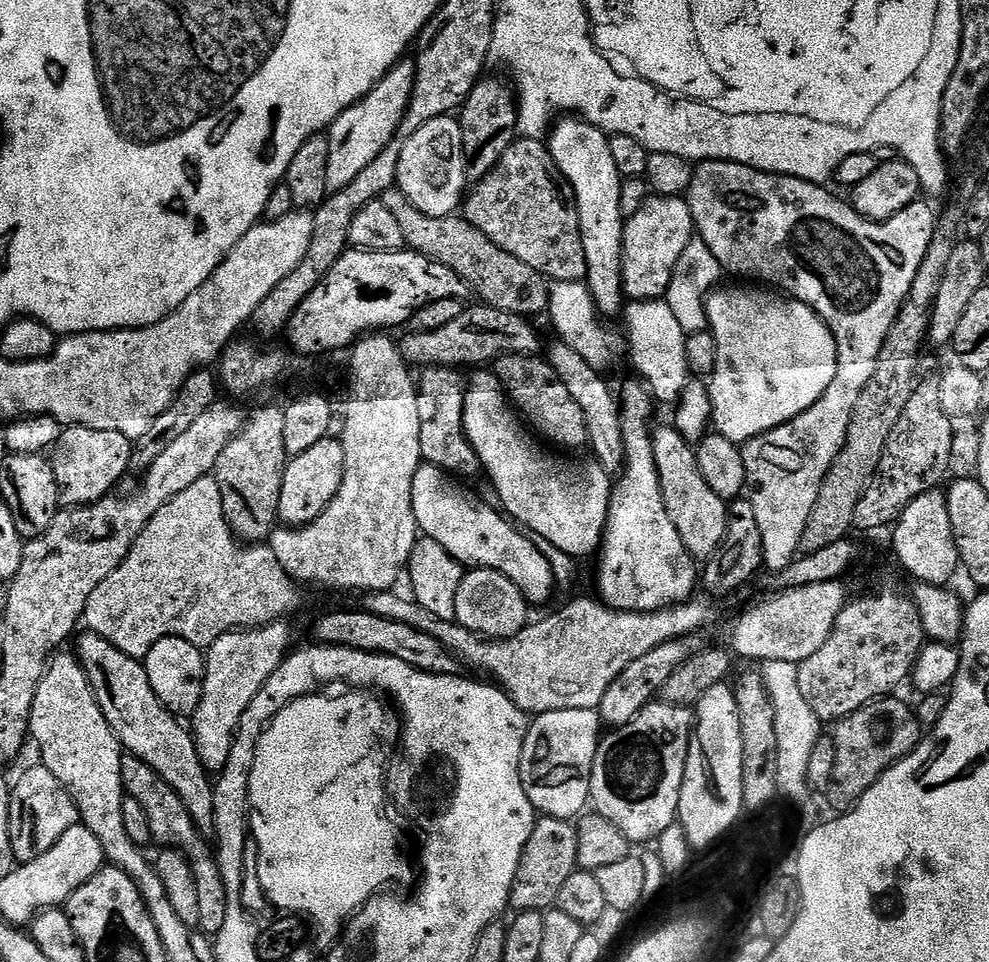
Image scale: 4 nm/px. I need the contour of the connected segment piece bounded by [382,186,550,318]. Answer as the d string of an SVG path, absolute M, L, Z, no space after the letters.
M399 187L386 190L382 197L386 210L394 214L405 245L411 251L422 254L458 274L469 289L476 292L476 300L489 304L491 308L506 310L510 314L536 318L536 315L548 311L549 281L534 266L526 266L526 262L514 258L514 254L506 254L500 246L490 242L480 230L470 226L468 220L459 215L427 216L422 210L415 208Z

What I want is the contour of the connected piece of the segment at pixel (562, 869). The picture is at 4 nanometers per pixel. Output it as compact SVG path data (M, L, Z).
M546 815L537 819L514 874L510 904L516 912L544 912L555 905L558 890L562 890L566 878L570 878L570 874L578 868L576 829L577 825L570 820Z

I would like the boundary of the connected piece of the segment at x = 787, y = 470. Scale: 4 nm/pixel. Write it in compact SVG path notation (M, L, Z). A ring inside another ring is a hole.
M705 160L695 165L692 181L686 193L698 239L710 248L723 271L728 276L745 276L748 279L745 281L759 282L761 285L771 286L773 289L787 294L791 299L801 300L824 319L826 326L834 334L834 342L836 343L836 373L834 374L834 382L830 382L826 394L822 394L822 398L818 398L818 402L814 402L814 406L810 406L810 410L798 414L798 418L794 418L766 434L756 436L742 448L744 469L746 470L746 498L754 506L754 518L758 522L758 531L762 533L762 546L760 547L762 564L765 569L768 568L769 573L781 572L783 568L790 566L790 562L796 559L800 552L802 530L806 530L810 510L814 510L814 502L818 502L818 490L822 490L822 482L826 478L834 458L838 458L838 454L846 442L846 430L850 430L850 414L854 414L854 405L857 404L858 397L862 395L866 382L870 382L870 378L874 375L874 366L878 366L878 354L882 354L882 342L886 342L886 334L890 334L890 326L894 326L894 322L898 318L898 310L914 282L914 274L918 274L918 266L922 266L922 258L926 258L926 250L934 238L934 230L938 223L937 209L932 209L930 205L924 204L925 202L917 202L906 206L906 210L894 214L894 218L889 220L867 220L865 216L858 215L856 209L847 199L839 200L838 197L831 196L827 192L828 190L827 187L811 184L793 176L770 174L762 170L754 170L750 166L735 164L729 160Z

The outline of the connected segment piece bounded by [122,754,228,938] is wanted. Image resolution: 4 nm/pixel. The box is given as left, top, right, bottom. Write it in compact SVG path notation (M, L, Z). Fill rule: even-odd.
M122 755L122 782L125 793L132 796L134 802L140 803L142 810L146 810L146 819L150 822L150 834L153 841L157 845L160 843L161 849L172 848L175 852L181 852L190 862L194 870L194 883L198 886L198 903L200 913L202 913L199 931L209 938L215 938L226 922L228 899L226 898L226 882L222 882L222 874L218 870L218 862L209 841L196 828L182 800L178 798L178 794L162 780L157 772L150 770L146 762L142 762L136 756Z

